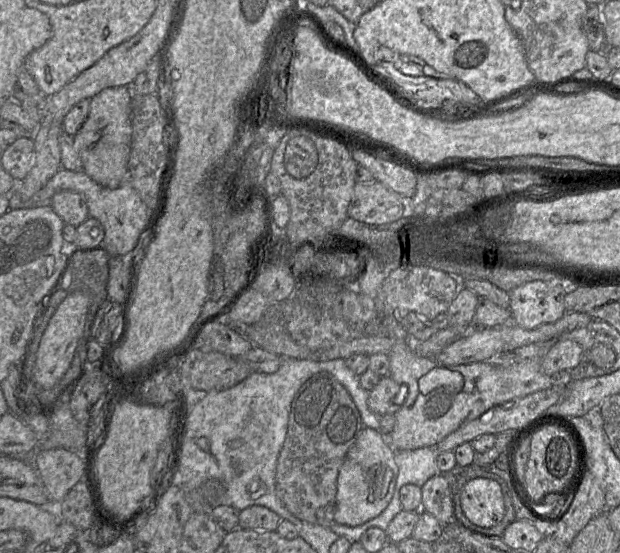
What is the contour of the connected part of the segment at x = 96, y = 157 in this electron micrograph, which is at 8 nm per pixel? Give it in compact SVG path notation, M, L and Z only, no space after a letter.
M131 86L103 89L90 99L87 118L73 136L74 146L82 162L82 171L99 185L109 189L118 188L128 175L132 138L132 97Z

